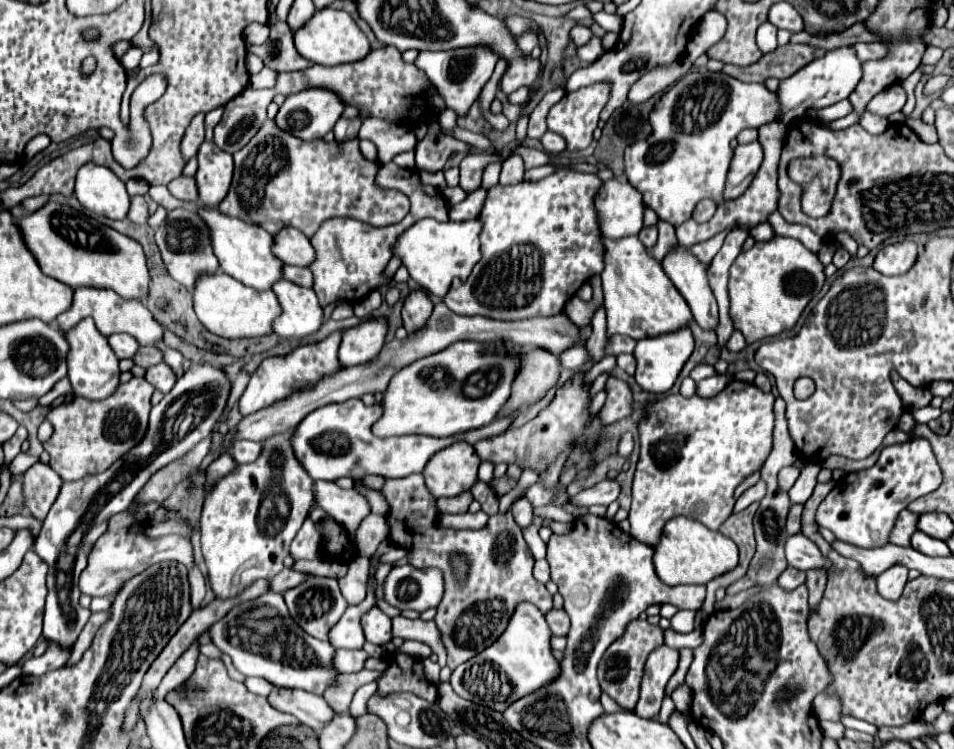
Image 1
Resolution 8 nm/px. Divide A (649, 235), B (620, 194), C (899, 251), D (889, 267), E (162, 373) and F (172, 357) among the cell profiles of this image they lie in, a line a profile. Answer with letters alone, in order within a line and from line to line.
A
B
C D
E
F

